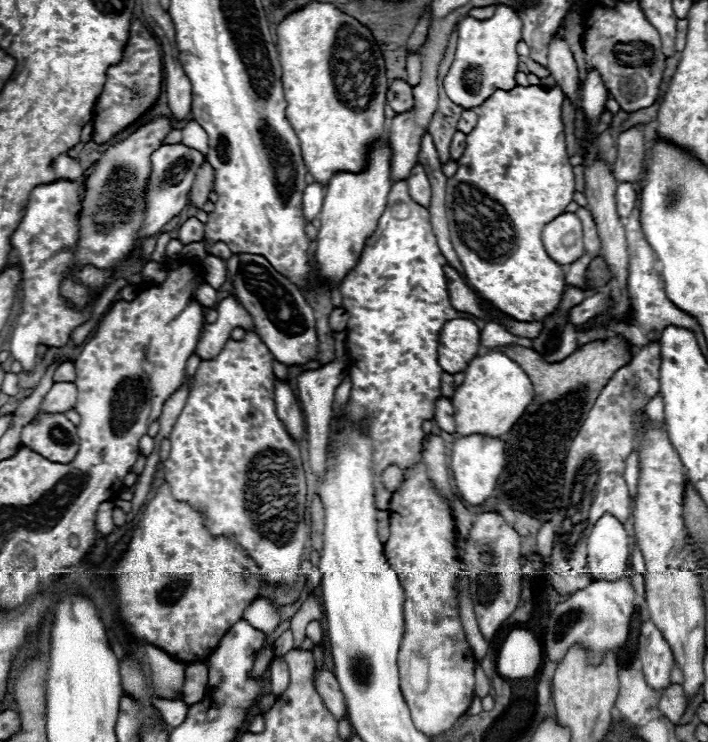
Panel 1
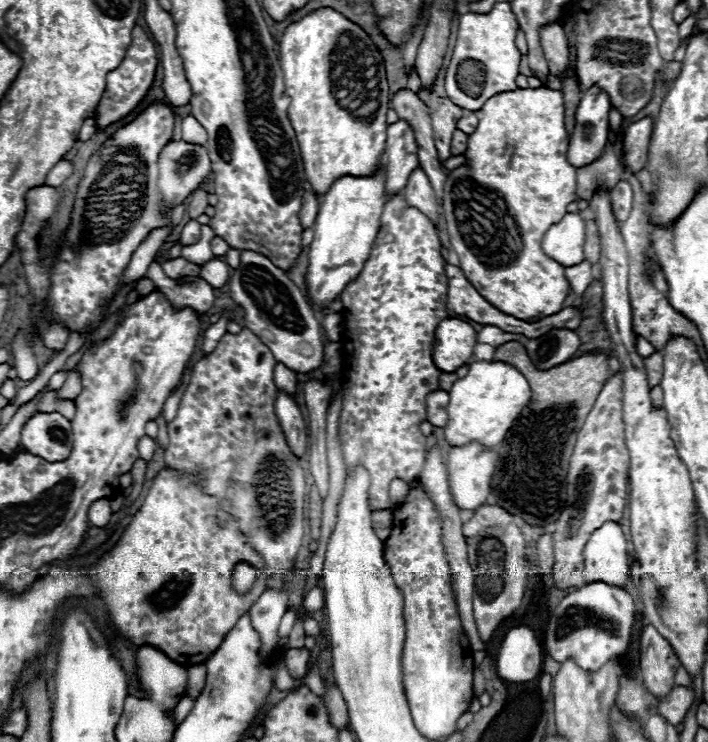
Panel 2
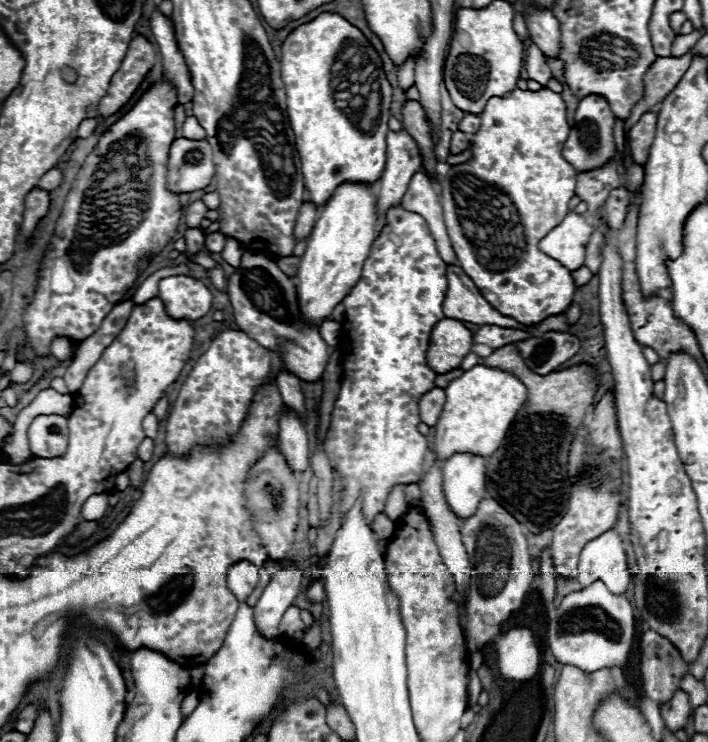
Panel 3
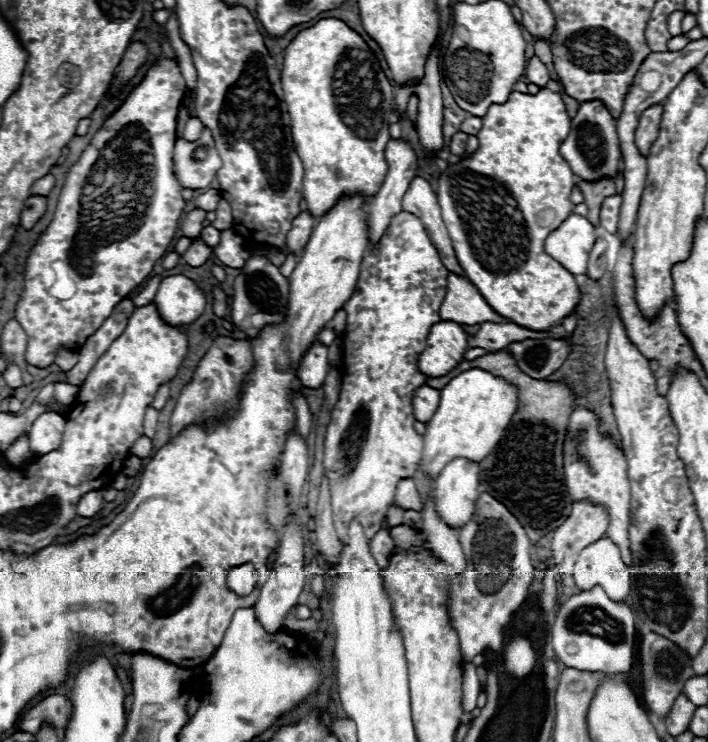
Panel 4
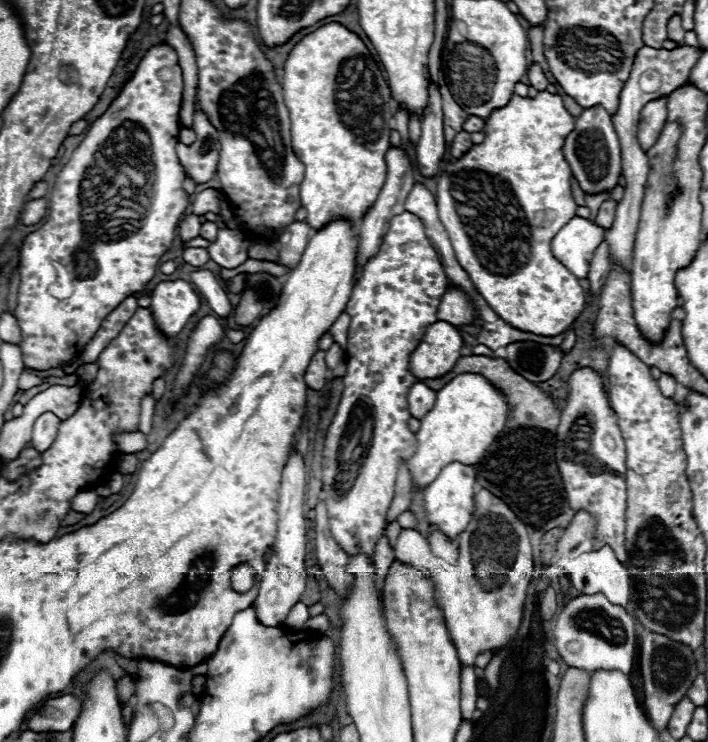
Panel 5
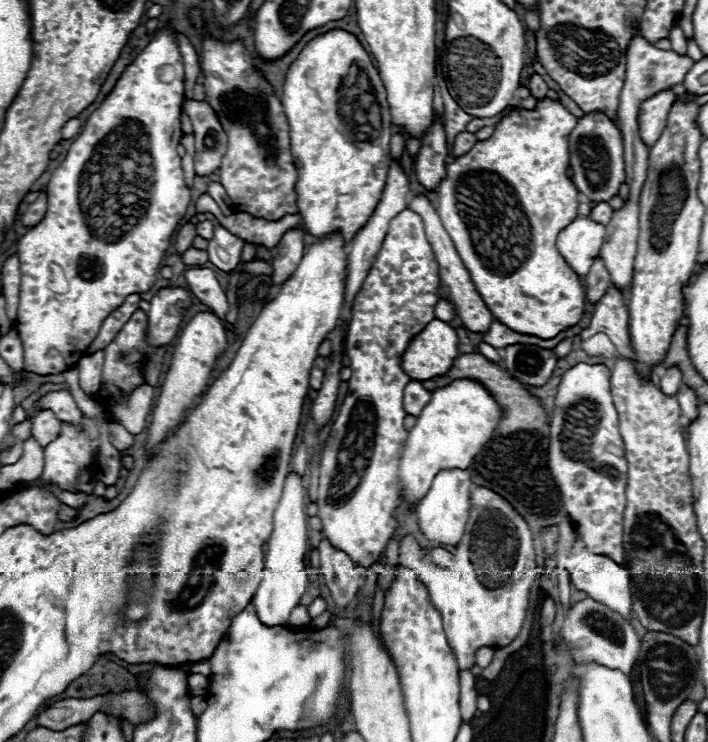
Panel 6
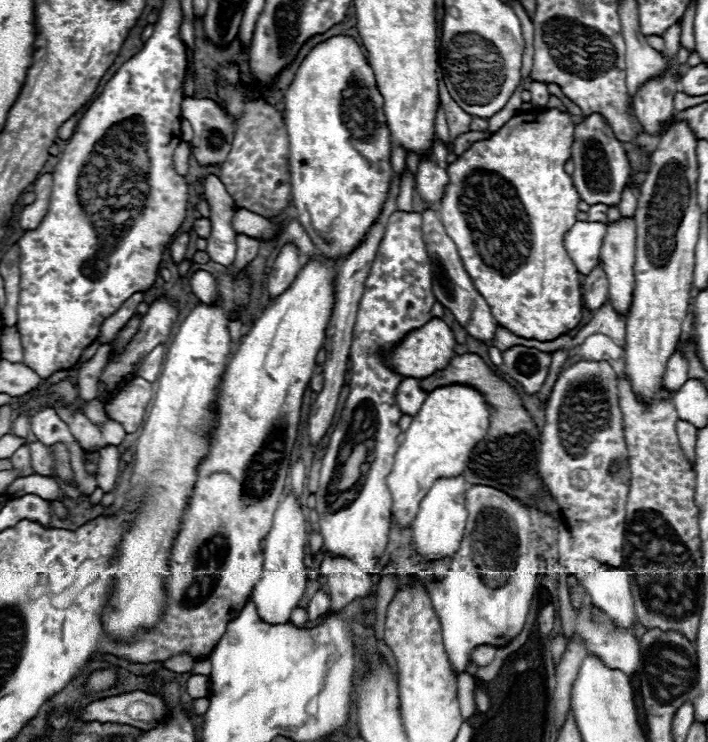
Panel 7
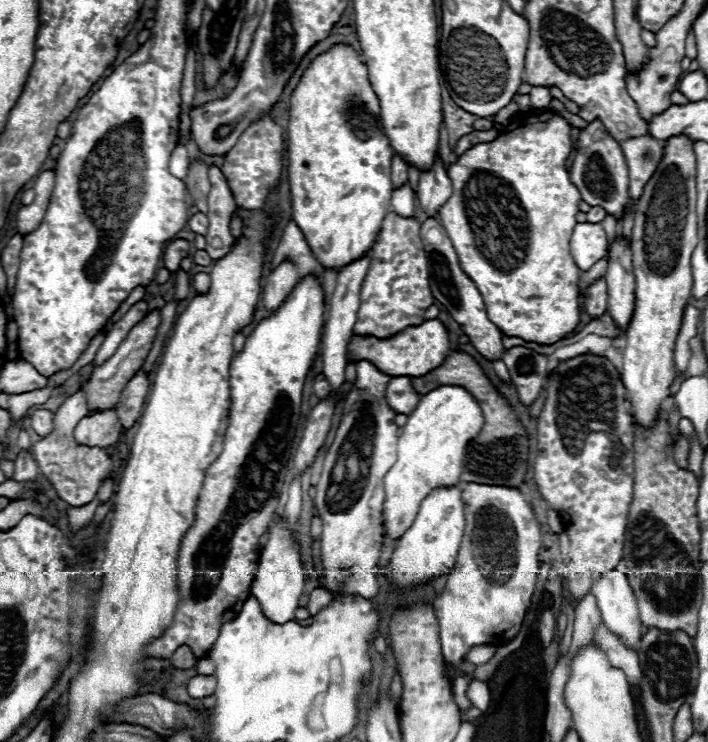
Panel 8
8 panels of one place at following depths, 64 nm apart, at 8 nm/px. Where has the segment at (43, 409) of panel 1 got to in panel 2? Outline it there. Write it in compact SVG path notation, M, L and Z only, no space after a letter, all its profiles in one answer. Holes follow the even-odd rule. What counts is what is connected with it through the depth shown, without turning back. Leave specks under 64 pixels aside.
M70 368L64 386L62 386L60 390L56 390L56 394L58 394L60 398L74 400L74 398L80 394L80 388L82 388L82 376L80 376L80 372L78 372L76 368Z

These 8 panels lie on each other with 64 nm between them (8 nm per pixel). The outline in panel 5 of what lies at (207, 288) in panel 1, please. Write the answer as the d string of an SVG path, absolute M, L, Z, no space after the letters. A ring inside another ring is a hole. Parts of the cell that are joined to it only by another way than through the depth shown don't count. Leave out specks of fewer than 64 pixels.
M184 280L160 282L154 288L150 310L156 328L166 338L174 338L198 308L200 308L200 296L194 292L192 284Z

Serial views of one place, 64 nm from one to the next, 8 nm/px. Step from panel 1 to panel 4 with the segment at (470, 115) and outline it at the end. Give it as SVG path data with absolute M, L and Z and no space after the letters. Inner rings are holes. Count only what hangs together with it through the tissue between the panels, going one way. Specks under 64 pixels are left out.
M468 116L460 126L460 130L466 134L478 134L480 128L482 128L482 118L478 118L478 116Z

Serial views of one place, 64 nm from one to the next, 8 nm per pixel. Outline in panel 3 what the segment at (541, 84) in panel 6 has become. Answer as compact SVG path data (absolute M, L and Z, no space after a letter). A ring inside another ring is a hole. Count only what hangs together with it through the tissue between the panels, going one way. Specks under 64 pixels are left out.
M530 44L526 54L526 72L530 80L536 80L538 84L546 86L546 82L552 78L548 64L544 62L544 56L536 44Z

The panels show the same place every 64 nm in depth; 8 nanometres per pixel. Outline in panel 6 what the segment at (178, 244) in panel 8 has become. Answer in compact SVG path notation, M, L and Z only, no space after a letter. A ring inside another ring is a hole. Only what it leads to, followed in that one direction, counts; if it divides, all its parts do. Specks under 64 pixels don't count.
M190 222L190 224L184 224L184 226L180 228L180 232L178 232L178 236L176 236L176 242L174 242L174 248L176 248L176 252L178 252L180 256L192 246L194 236L196 236L196 228L194 228L192 222Z

